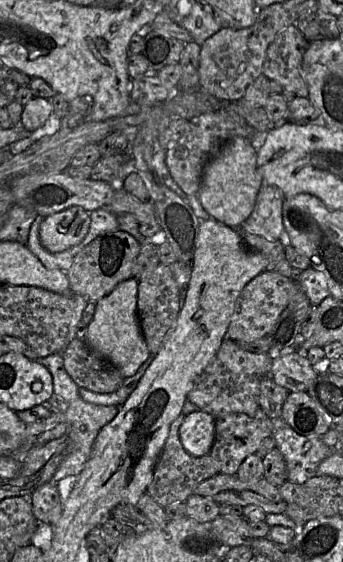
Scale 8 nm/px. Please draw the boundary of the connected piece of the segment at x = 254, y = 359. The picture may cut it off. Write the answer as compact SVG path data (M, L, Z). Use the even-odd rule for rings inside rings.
M225 338L212 361L194 382L187 399L214 418L231 413L254 415L260 409L260 384L269 377L272 359L272 355L248 352L237 342Z

